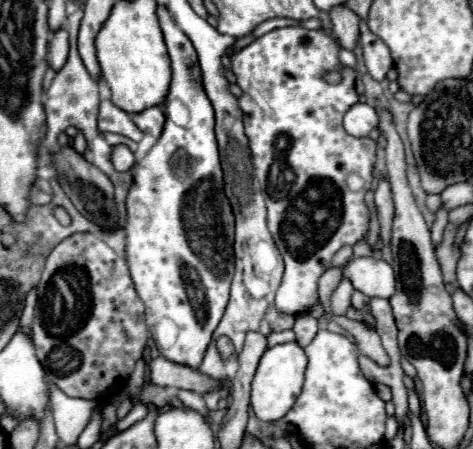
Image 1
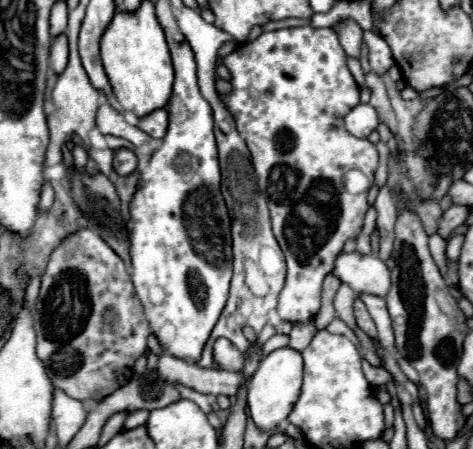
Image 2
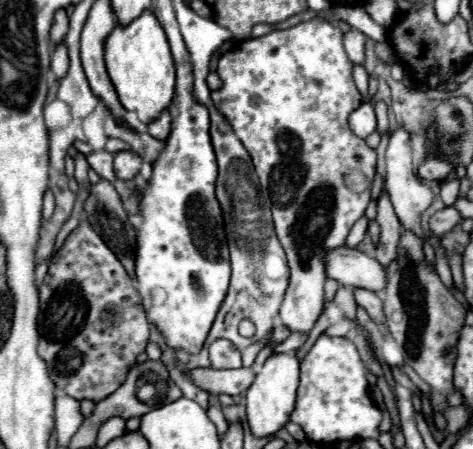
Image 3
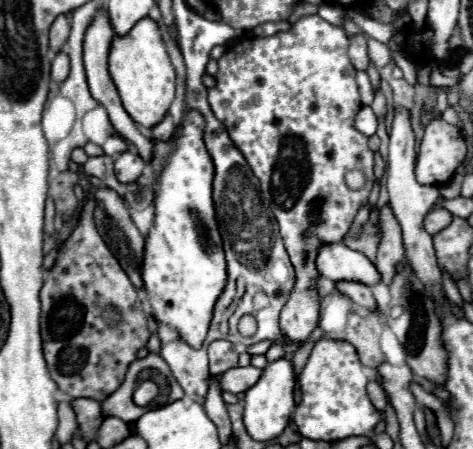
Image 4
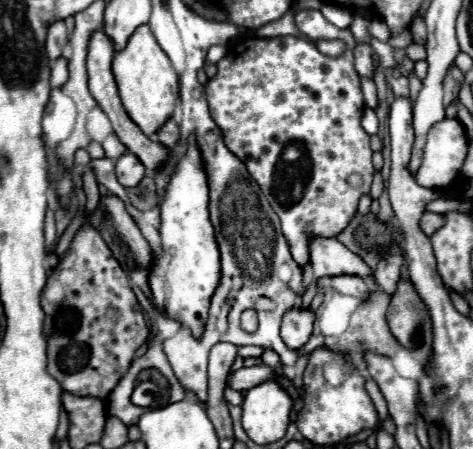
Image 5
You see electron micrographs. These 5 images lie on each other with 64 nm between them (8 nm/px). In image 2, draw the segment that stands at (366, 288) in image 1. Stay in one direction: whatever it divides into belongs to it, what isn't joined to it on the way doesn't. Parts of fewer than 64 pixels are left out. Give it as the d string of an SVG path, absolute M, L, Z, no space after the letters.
M358 252L340 254L332 270L342 282L350 284L352 290L368 292L374 296L386 296L390 288L390 272L384 260L378 256L362 256Z

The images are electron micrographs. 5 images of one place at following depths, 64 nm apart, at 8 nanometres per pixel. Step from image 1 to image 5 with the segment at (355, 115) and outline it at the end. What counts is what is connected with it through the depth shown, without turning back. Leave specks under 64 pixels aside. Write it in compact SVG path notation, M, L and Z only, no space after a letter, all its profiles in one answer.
M366 108L364 114L362 114L362 120L360 120L362 128L372 136L378 132L378 118L376 118L376 112L372 108Z

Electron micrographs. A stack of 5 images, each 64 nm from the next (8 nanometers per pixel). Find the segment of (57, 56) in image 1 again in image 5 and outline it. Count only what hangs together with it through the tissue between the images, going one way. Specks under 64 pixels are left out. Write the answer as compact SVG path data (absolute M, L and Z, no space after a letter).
M60 56L54 64L52 64L52 76L50 76L50 84L54 88L60 88L64 82L68 80L68 62Z

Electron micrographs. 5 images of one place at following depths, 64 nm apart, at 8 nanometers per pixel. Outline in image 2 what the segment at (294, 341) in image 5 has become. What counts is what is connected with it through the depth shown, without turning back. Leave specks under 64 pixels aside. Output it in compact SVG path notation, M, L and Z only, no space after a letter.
M300 26L300 28L286 28L286 30L274 30L274 32L262 32L254 42L242 44L238 46L232 54L228 54L224 58L224 64L228 66L230 74L232 74L232 86L234 90L230 94L224 96L224 102L228 106L228 110L234 114L236 118L236 126L238 132L244 136L250 154L252 154L252 164L254 164L254 172L258 178L258 186L262 196L268 202L270 208L270 222L272 222L272 232L286 256L286 266L288 266L288 274L286 274L286 284L278 296L278 314L282 320L288 322L308 322L310 318L316 316L316 312L320 310L320 290L322 290L322 280L326 274L332 272L334 268L334 260L336 256L342 252L342 246L346 240L356 240L362 224L364 224L364 214L368 210L367 195L373 185L374 170L378 166L378 152L376 146L370 140L362 140L356 138L352 134L346 132L344 128L344 116L360 102L360 92L358 92L358 84L354 80L354 76L350 74L348 66L346 66L346 52L340 48L338 36L332 28L310 28L310 26Z

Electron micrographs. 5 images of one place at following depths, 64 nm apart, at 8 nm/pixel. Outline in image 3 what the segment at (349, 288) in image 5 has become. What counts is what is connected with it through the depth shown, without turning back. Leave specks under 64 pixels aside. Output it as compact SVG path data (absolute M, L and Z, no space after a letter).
M358 288L358 290L354 290L354 296L356 296L358 306L364 306L366 312L370 314L370 318L372 318L378 326L384 324L386 316L384 316L384 310L382 310L382 300L380 300L374 292L364 290L364 288Z

